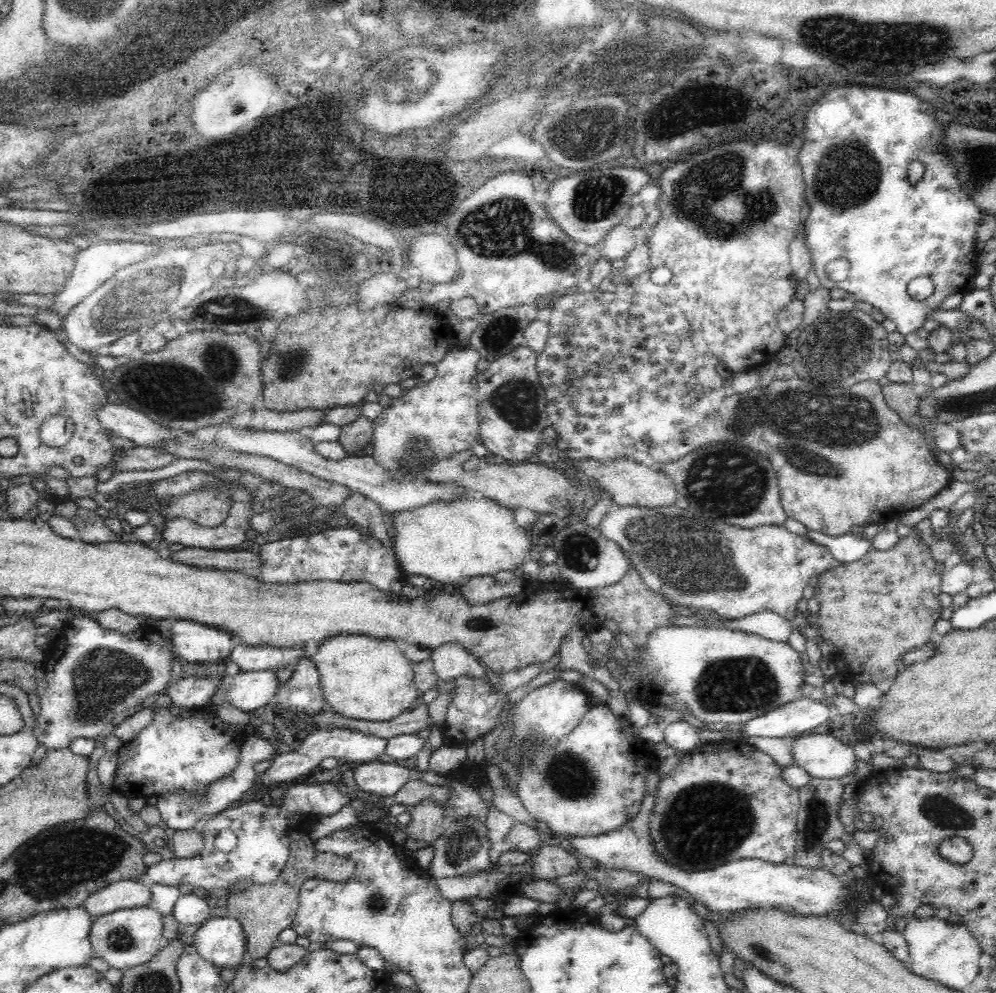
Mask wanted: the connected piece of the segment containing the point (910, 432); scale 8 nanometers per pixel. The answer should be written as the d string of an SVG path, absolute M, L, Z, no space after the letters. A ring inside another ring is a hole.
M795 374L790 379L777 379L766 387L756 387L742 394L725 396L722 404L706 419L685 433L648 450L653 463L667 463L713 442L730 441L754 448L766 456L776 469L780 504L790 517L807 530L838 536L852 526L880 524L896 520L940 494L955 478L930 452L924 433L896 415L883 397L878 381L860 381L850 388L830 388L802 381Z

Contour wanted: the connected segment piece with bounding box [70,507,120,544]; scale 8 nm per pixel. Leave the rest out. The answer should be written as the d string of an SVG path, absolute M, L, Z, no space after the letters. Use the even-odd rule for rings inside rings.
M78 507L75 510L75 515L70 519L78 531L78 539L88 544L120 541L120 535L112 531L104 523L104 519L100 515L96 515L94 511Z

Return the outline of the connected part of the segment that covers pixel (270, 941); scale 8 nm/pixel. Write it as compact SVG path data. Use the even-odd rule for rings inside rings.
M290 828L287 837L290 858L274 882L260 884L242 881L227 888L230 892L226 898L224 910L227 910L229 916L241 924L245 938L245 952L248 952L255 960L266 957L274 948L274 942L282 929L291 926L298 910L300 888L305 882L320 880L339 884L352 878L354 874L355 868L352 860L333 853L317 855L314 851L315 841L307 831Z

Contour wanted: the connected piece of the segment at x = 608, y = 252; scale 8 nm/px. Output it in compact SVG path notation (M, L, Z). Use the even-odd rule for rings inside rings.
M625 224L613 226L597 244L600 254L610 263L621 259L625 260L635 246L634 230Z

